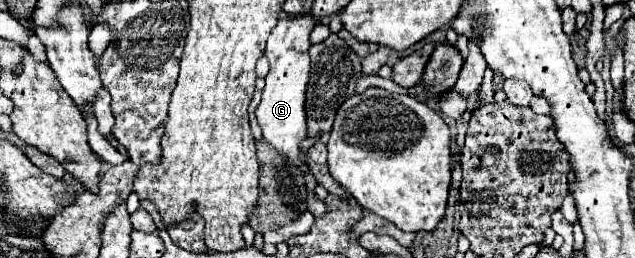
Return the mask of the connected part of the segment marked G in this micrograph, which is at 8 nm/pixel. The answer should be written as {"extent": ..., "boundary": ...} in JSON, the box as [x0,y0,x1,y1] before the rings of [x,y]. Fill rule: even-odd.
{"extent":[256,16,316,174],"boundary":[[[302,16],[298,20],[278,20],[274,30],[268,36],[266,58],[270,60],[270,72],[266,76],[266,86],[262,90],[262,100],[256,106],[256,120],[264,132],[264,140],[274,146],[282,156],[286,156],[302,174],[308,172],[308,164],[304,162],[302,142],[308,140],[306,126],[306,86],[310,78],[310,32],[316,26],[312,16]]]}

